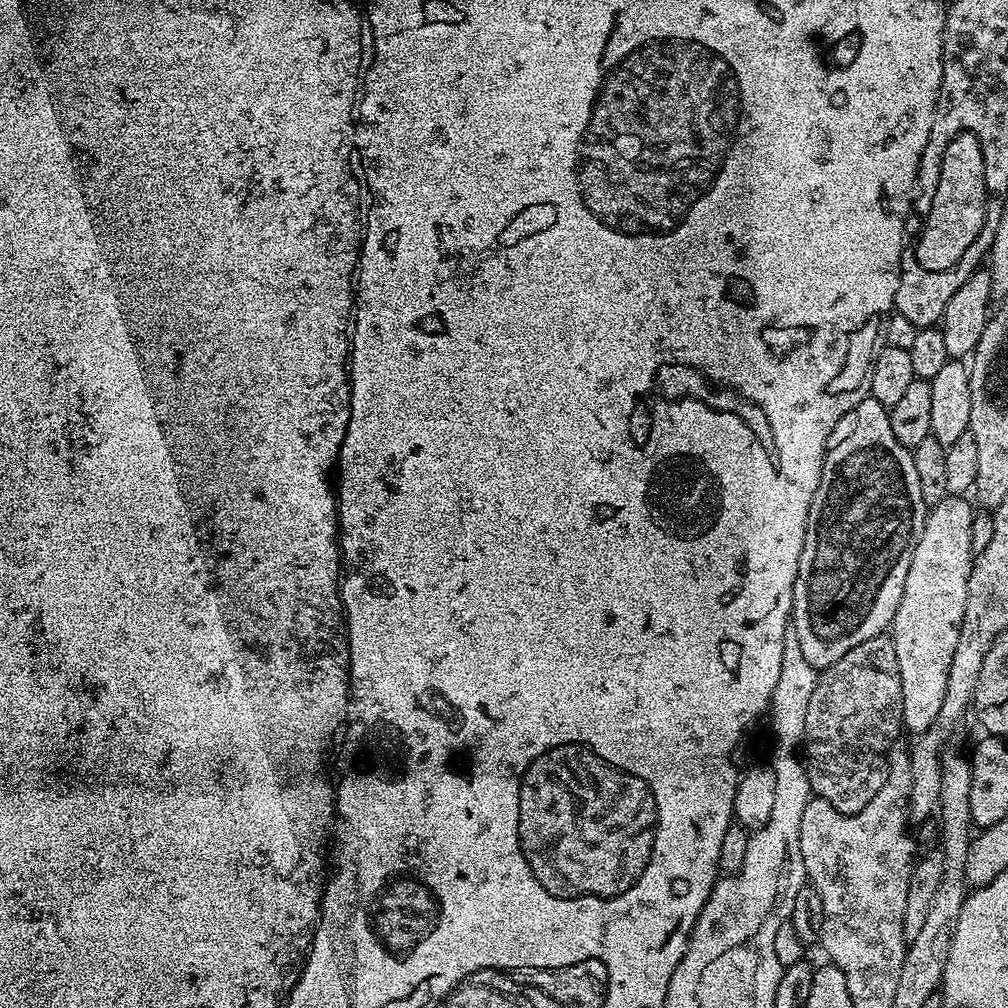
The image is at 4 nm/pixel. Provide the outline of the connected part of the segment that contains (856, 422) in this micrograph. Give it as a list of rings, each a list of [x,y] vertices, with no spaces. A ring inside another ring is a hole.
[[[871,398],[858,402],[854,410],[842,414],[828,439],[822,478],[810,506],[798,578],[794,582],[790,624],[798,634],[798,646],[802,646],[802,655],[810,666],[817,670],[828,668],[846,650],[854,650],[858,642],[883,636],[891,629],[894,614],[902,602],[902,590],[906,590],[910,558],[914,558],[925,515],[922,482],[918,470],[914,470],[914,458],[910,449],[894,438],[888,409]]]

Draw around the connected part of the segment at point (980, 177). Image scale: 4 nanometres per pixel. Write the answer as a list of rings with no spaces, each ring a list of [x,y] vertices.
[[[958,132],[940,153],[936,189],[924,216],[924,229],[916,240],[914,259],[922,270],[950,270],[980,236],[988,213],[988,187],[984,181],[984,159],[978,138],[972,132]]]

